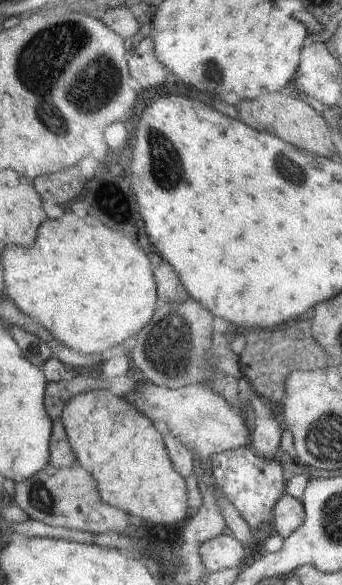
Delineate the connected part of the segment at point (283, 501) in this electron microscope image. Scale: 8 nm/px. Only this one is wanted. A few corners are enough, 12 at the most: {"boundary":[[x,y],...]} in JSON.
{"boundary":[[282,494],[270,530],[285,539],[302,524],[300,501]]}

